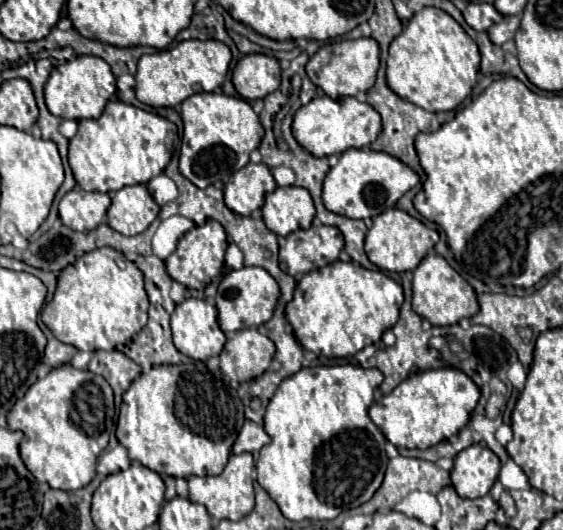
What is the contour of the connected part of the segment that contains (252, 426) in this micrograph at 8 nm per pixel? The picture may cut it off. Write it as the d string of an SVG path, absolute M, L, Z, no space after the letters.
M246 420L236 442L234 442L234 448L232 452L234 454L242 454L242 452L258 452L264 444L270 442L270 436L266 434L264 426L262 424L256 424L252 420Z

